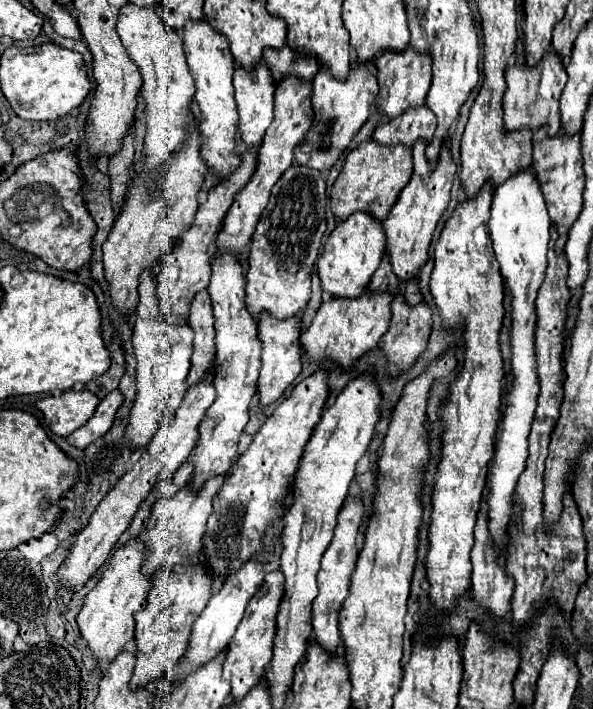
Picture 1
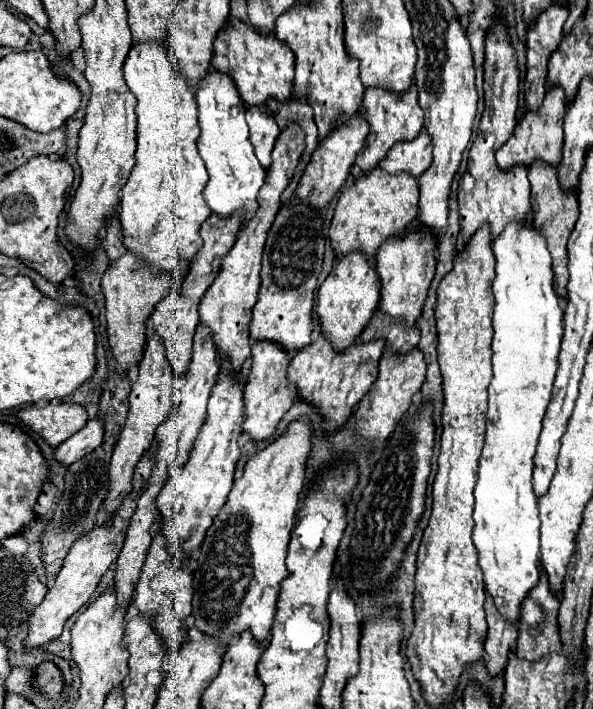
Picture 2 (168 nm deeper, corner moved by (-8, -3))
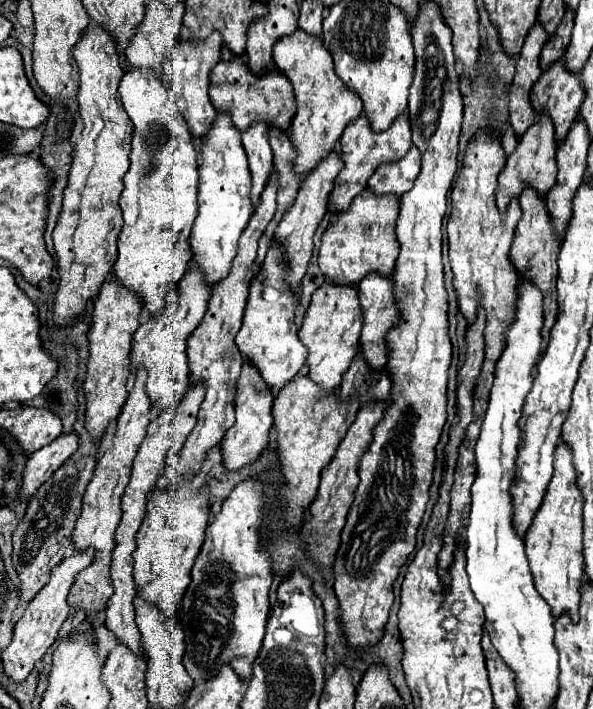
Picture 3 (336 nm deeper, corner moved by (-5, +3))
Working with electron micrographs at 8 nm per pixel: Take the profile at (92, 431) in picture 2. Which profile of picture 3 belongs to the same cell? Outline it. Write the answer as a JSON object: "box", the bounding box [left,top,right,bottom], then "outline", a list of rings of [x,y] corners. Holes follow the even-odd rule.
{"box":[19,432,77,502],"outline":[[[71,432],[67,436],[59,436],[51,444],[33,452],[23,470],[19,502],[29,500],[37,492],[37,488],[45,480],[51,478],[53,470],[57,470],[57,466],[61,466],[61,462],[65,462],[65,458],[69,458],[69,454],[73,454],[73,450],[77,450],[77,436]]]}

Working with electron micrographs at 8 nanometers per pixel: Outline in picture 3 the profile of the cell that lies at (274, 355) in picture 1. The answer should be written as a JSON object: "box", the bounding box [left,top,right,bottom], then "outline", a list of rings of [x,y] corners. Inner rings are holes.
{"box":[221,362,273,472],"outline":[[[243,362],[243,372],[237,380],[237,396],[235,396],[235,424],[233,428],[227,430],[223,442],[221,442],[221,456],[225,462],[225,470],[237,472],[239,468],[253,464],[261,452],[267,448],[269,442],[269,430],[273,426],[273,416],[271,416],[271,404],[273,404],[273,394],[261,386],[261,378],[257,378],[257,370],[249,366],[249,362]]]}

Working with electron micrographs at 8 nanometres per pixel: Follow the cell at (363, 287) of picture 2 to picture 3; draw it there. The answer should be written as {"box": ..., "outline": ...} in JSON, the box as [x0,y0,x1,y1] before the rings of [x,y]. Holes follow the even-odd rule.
{"box":[299,286,361,392],"outline":[[[321,286],[309,304],[303,326],[299,330],[299,340],[307,346],[307,376],[321,386],[325,392],[335,392],[339,388],[343,374],[347,372],[351,360],[359,352],[361,334],[361,308],[357,302],[357,290],[341,290],[341,286]]]}

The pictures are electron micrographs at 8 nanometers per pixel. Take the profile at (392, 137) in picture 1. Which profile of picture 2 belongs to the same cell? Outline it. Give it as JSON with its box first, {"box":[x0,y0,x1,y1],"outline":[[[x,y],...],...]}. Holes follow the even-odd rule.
{"box":[380,130,432,176],"outline":[[[422,130],[414,140],[402,140],[394,144],[386,158],[380,162],[380,168],[384,168],[390,174],[396,172],[410,172],[412,176],[422,176],[428,166],[432,164],[432,138],[426,130]]]}

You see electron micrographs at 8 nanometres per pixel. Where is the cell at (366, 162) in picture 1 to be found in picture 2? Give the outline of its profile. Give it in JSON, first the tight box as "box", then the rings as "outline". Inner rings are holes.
{"box":[330,168,418,258],"outline":[[[374,168],[368,174],[360,176],[340,194],[334,210],[330,240],[336,256],[344,256],[352,250],[362,250],[366,256],[372,258],[386,238],[404,232],[404,228],[408,228],[416,220],[418,194],[418,180],[408,172],[388,174],[382,168]]]}

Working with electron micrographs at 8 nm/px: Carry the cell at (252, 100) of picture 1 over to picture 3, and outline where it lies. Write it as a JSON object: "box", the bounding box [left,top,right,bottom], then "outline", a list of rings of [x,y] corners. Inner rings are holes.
{"box":[243,122,273,210],"outline":[[[255,122],[253,128],[243,134],[243,148],[247,152],[251,170],[251,202],[255,210],[273,170],[273,154],[269,150],[269,128],[263,122]]]}

